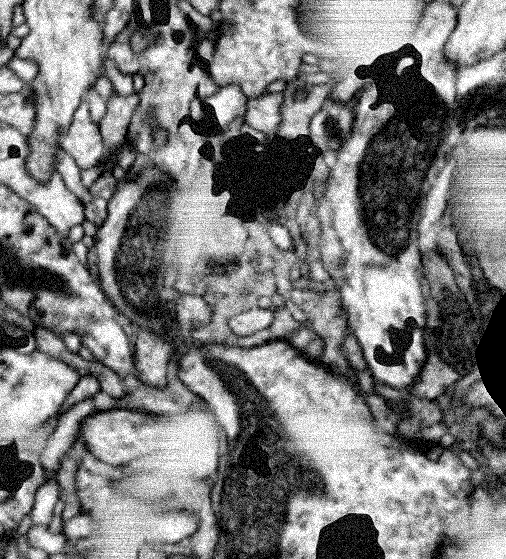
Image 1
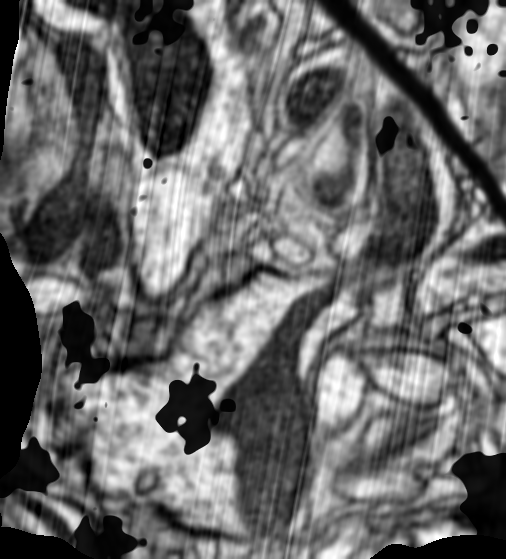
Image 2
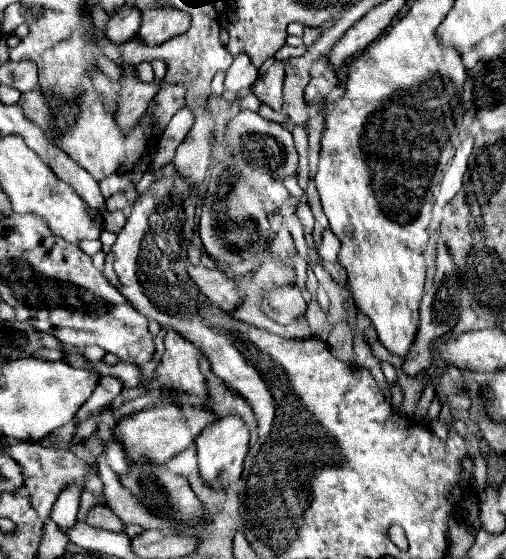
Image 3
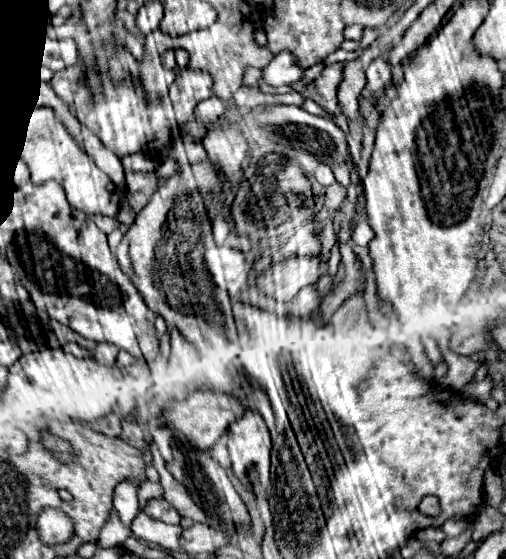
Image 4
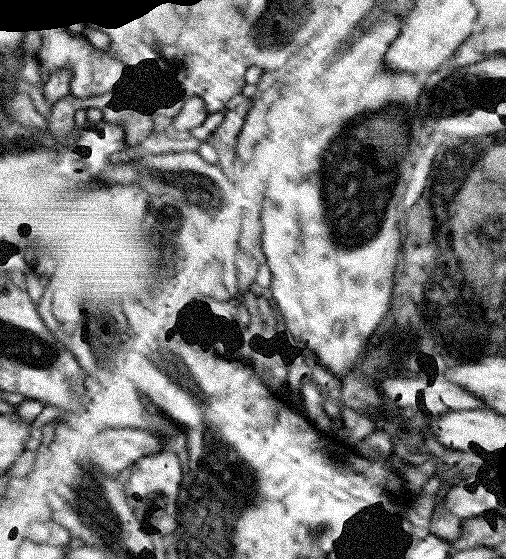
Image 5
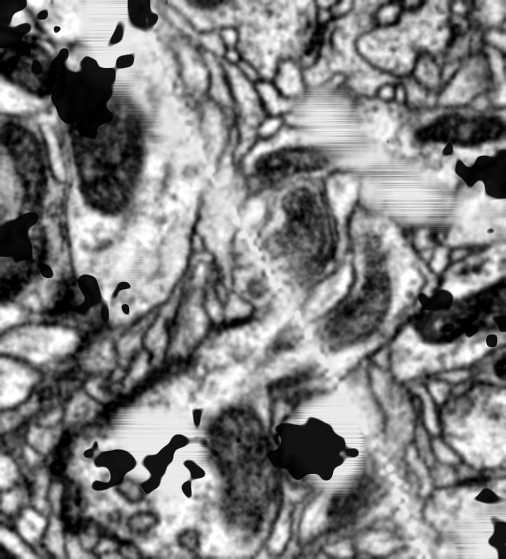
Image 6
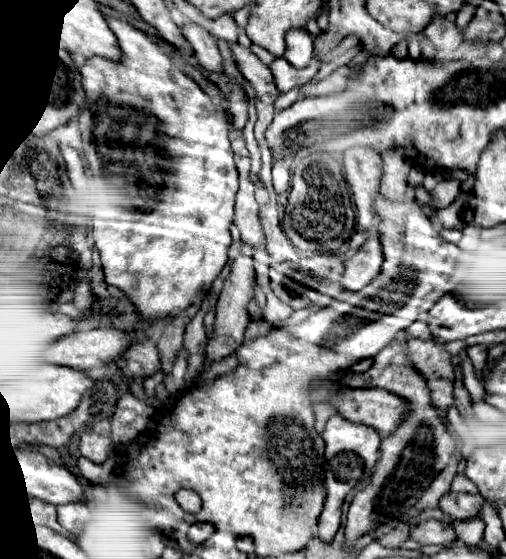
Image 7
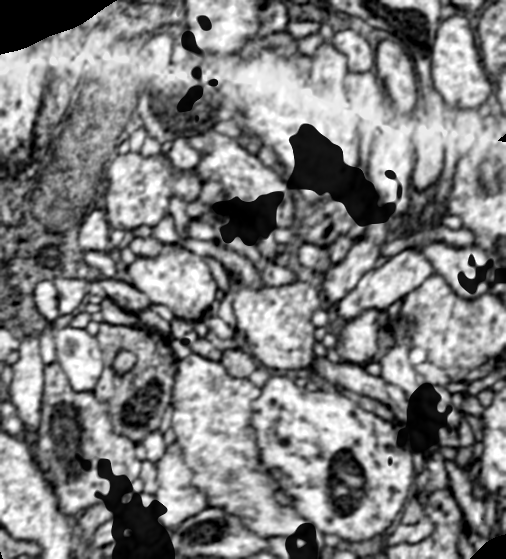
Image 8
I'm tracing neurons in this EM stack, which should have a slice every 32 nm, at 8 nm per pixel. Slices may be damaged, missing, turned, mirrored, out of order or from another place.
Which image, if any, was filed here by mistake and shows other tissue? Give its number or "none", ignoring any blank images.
8

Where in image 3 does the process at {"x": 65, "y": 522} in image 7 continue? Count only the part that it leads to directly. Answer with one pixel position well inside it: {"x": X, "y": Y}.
{"x": 493, "y": 521}

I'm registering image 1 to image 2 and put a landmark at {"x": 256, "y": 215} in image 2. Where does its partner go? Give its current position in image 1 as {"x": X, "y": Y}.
{"x": 294, "y": 292}

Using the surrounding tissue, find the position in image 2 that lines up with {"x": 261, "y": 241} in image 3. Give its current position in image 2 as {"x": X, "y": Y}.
{"x": 310, "y": 196}

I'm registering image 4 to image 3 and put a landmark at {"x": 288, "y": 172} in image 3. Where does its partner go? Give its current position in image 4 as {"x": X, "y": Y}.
{"x": 340, "y": 166}

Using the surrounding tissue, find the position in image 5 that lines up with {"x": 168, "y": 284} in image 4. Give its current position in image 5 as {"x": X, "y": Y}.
{"x": 98, "y": 342}

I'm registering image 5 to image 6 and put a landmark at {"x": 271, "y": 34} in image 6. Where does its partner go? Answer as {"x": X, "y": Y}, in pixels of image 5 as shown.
{"x": 215, "y": 70}

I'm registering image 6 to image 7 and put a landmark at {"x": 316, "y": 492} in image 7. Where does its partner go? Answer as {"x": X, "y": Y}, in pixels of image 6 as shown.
{"x": 268, "y": 498}

